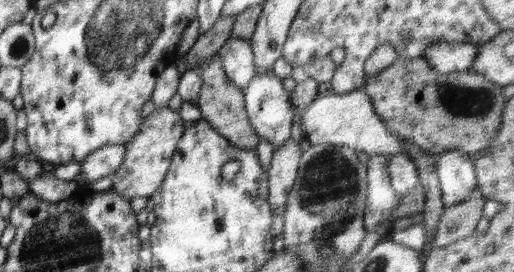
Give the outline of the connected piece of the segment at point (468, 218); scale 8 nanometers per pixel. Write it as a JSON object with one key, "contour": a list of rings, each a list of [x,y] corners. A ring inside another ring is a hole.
{"contour":[[[476,187],[460,204],[446,208],[439,220],[436,238],[431,244],[432,249],[453,245],[473,235],[483,217],[485,201],[486,197]]]}

